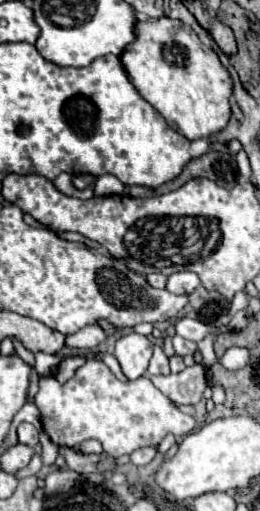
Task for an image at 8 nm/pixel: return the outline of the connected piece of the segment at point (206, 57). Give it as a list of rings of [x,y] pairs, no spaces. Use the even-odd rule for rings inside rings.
[[[161,17],[157,23],[137,21],[137,39],[125,47],[121,61],[141,97],[189,141],[209,139],[229,123],[233,79],[217,53],[205,47],[183,21],[169,17]]]

